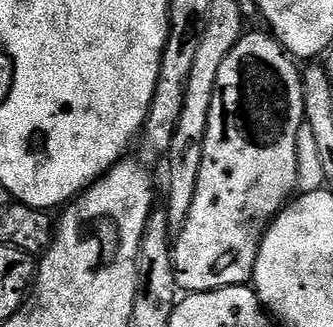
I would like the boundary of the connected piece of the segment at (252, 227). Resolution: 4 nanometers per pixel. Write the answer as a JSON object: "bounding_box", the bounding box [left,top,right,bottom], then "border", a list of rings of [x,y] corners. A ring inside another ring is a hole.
{"bounding_box":[171,32,305,294],"border":[[[257,32],[242,33],[235,48],[227,52],[227,60],[219,67],[195,196],[190,214],[171,246],[177,285],[190,294],[246,285],[253,277],[261,239],[265,237],[269,223],[281,213],[297,190],[297,141],[299,128],[305,121],[302,71],[272,33],[253,33]]]}

